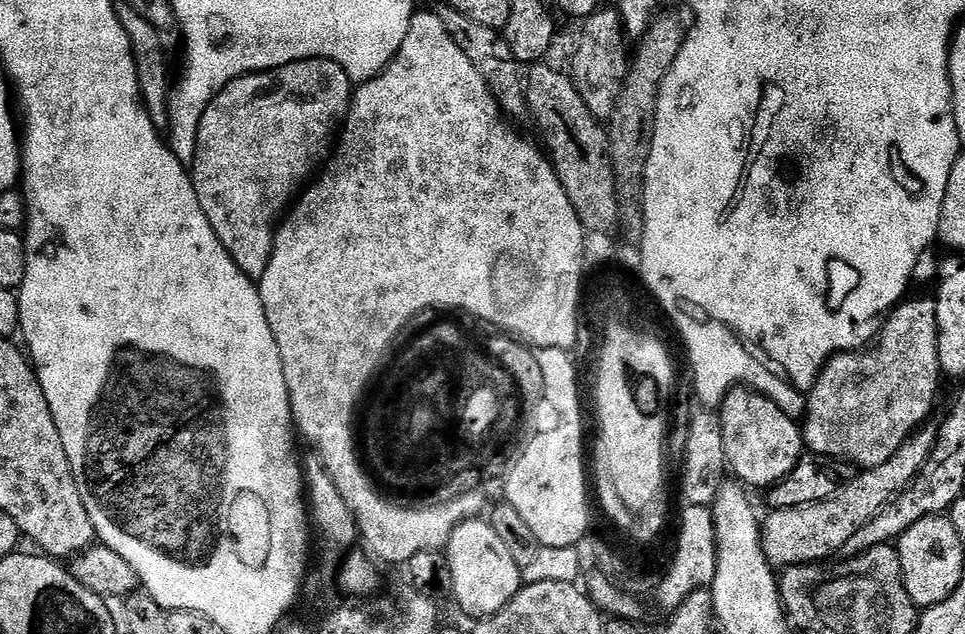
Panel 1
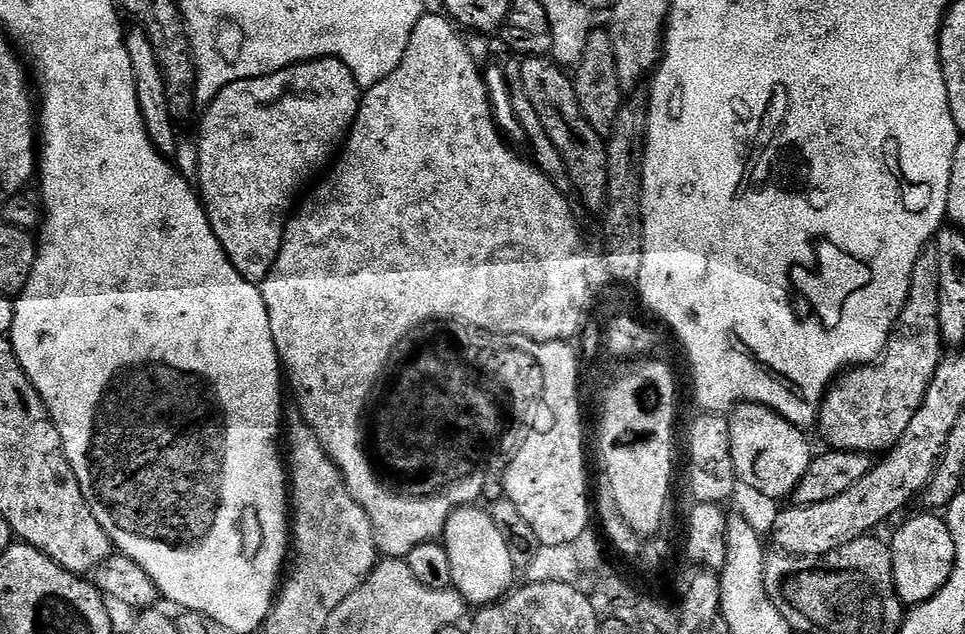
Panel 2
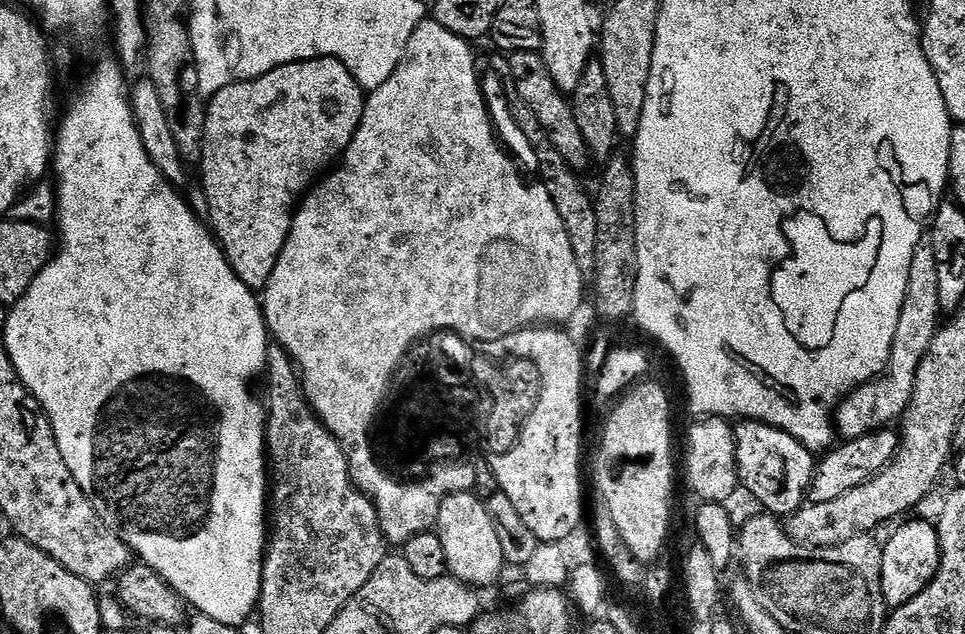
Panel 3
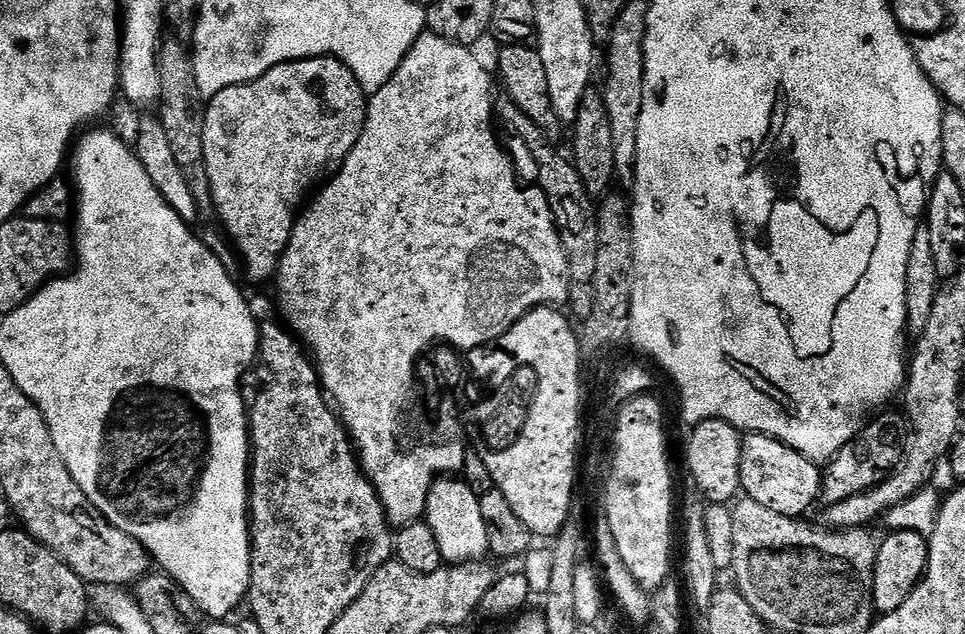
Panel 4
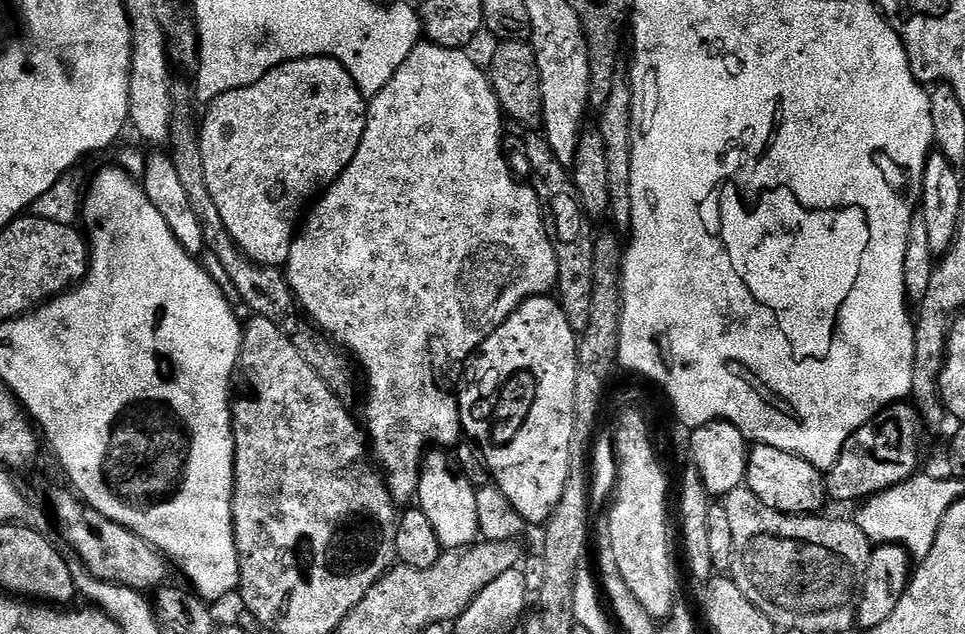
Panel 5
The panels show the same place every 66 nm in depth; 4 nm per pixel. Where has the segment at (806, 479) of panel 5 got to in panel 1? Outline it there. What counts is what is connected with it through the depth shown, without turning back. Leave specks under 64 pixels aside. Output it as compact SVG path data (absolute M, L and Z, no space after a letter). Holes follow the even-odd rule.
M747 386L731 388L725 394L718 411L728 468L731 475L733 472L736 475L733 477L749 489L773 488L794 471L801 456L805 455L806 445L801 425L760 392Z

